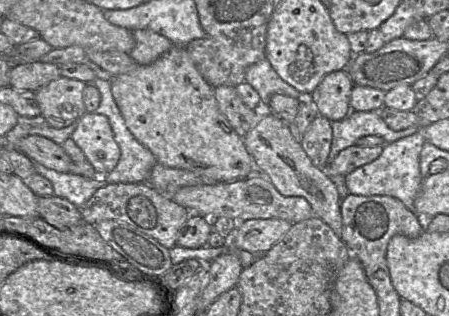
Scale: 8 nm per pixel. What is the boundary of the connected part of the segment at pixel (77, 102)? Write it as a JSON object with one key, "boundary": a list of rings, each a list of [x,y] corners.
{"boundary":[[[61,76],[35,92],[41,116],[51,127],[67,127],[87,112],[83,101],[86,85]]]}

